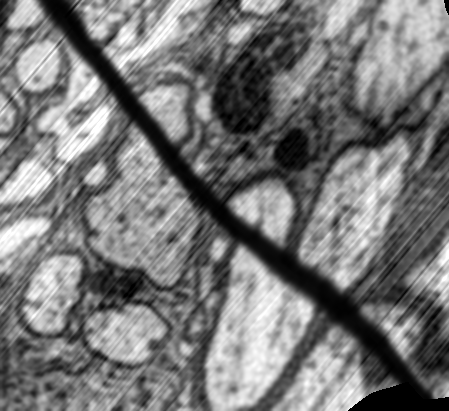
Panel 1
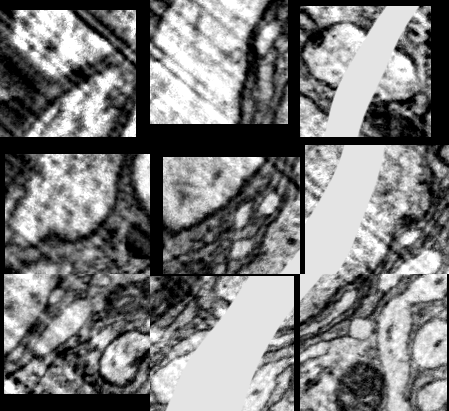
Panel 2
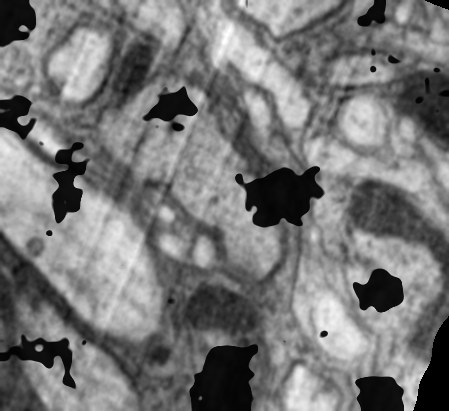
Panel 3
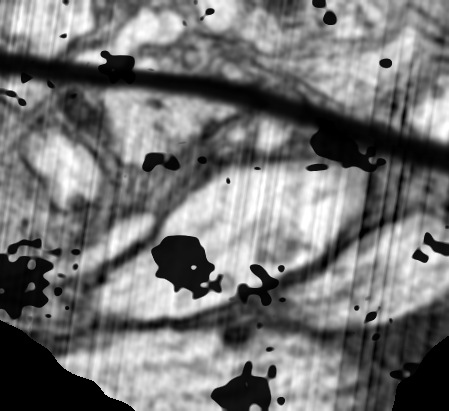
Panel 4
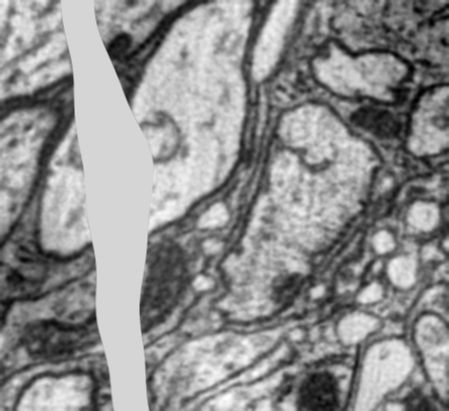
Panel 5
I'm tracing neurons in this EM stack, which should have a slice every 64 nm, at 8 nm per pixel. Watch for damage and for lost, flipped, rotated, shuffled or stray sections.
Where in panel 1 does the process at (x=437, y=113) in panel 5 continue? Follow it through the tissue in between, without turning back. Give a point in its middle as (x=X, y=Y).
(x=55, y=285)

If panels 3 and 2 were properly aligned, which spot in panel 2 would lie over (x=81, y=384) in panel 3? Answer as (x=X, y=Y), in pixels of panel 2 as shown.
(x=73, y=182)

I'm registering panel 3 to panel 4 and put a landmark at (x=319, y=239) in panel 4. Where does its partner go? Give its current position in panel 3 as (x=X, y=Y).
(x=103, y=322)

